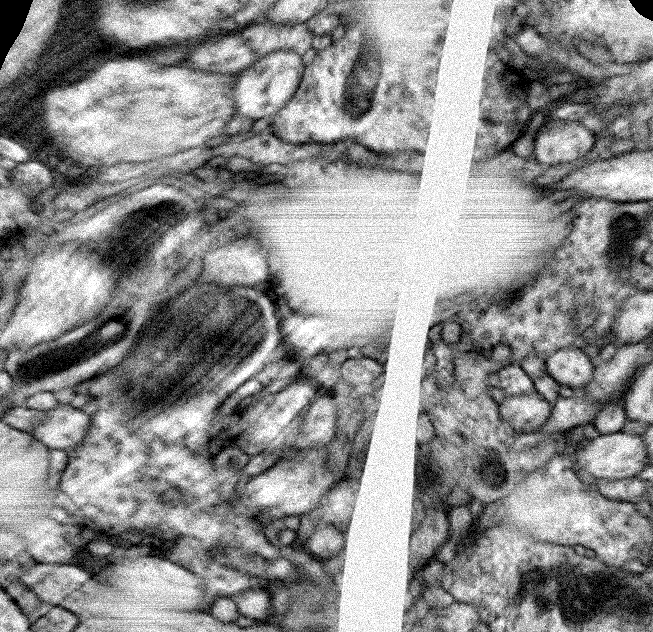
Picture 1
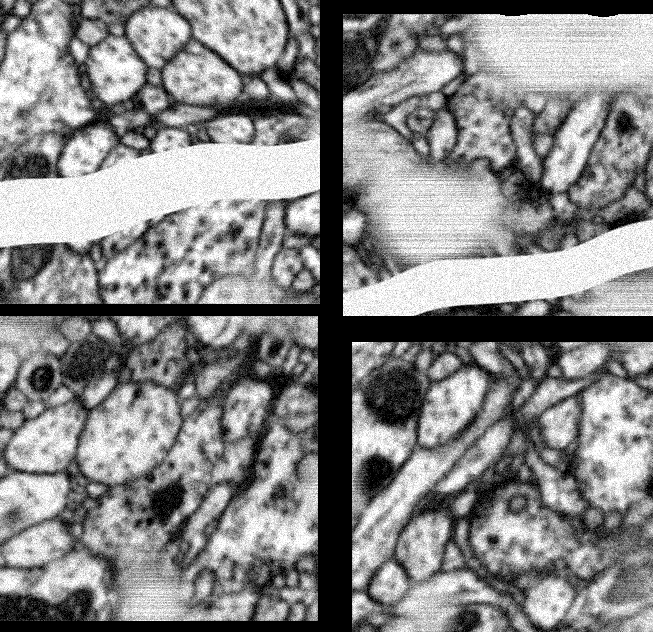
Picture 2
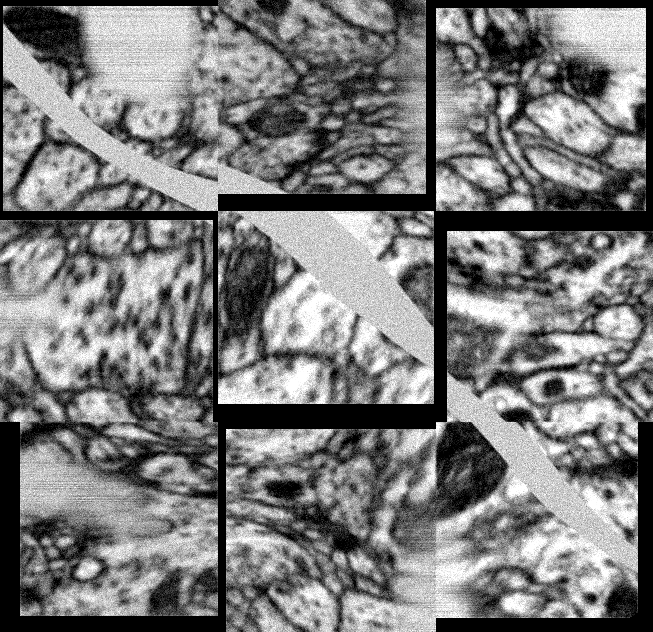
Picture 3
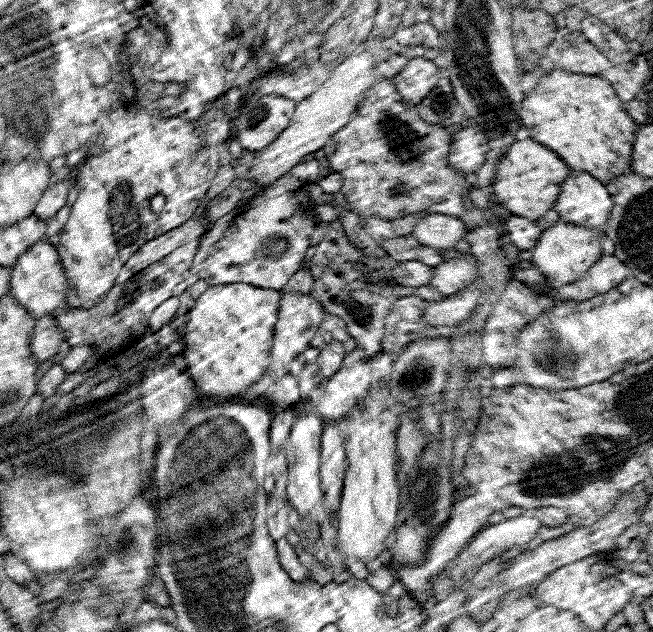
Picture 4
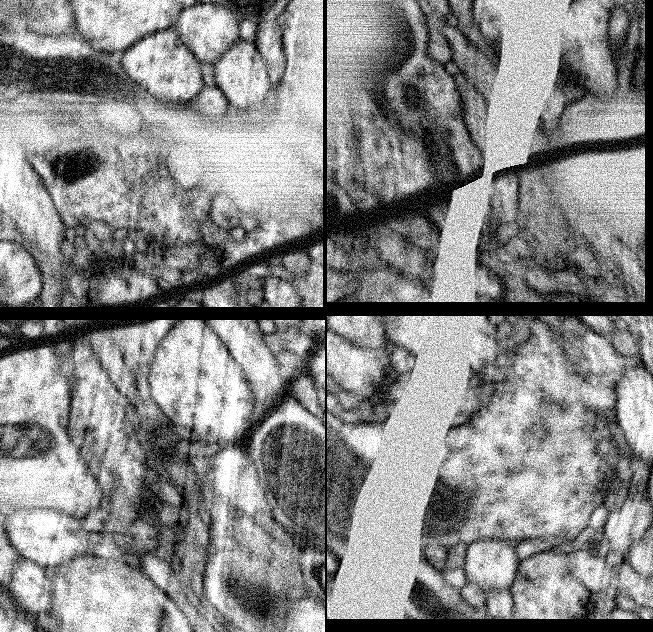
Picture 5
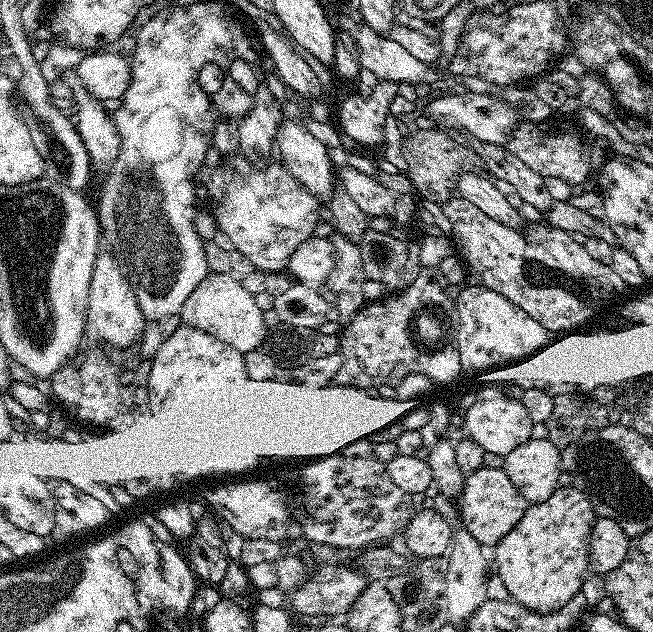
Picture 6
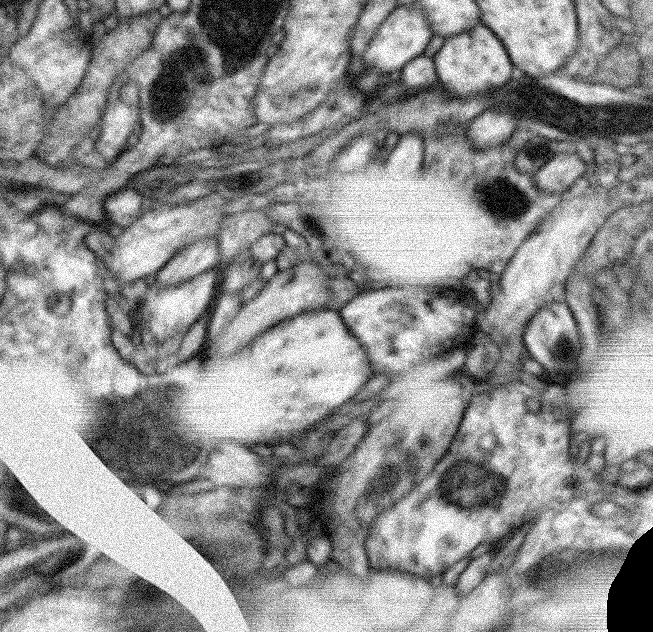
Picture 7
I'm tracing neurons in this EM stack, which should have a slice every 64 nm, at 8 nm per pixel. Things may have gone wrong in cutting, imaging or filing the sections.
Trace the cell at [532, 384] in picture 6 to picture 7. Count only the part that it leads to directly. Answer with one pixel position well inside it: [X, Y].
[302, 74]

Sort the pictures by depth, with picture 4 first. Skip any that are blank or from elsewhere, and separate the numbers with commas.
4, 7, 5, 1, 6, 3, 2

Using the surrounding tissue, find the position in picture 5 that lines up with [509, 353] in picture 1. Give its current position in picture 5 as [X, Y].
[205, 227]

